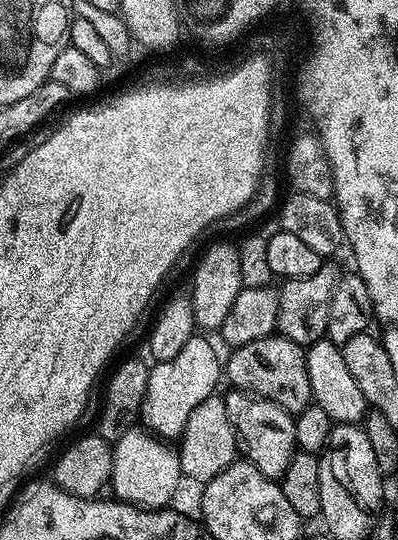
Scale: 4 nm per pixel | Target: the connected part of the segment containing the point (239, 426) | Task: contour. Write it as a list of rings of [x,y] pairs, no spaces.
[[[228,390],[222,399],[226,414],[230,414],[230,426],[234,426],[241,453],[266,474],[266,478],[279,481],[286,474],[290,462],[298,451],[298,437],[293,413],[269,400],[259,399],[239,390]]]

